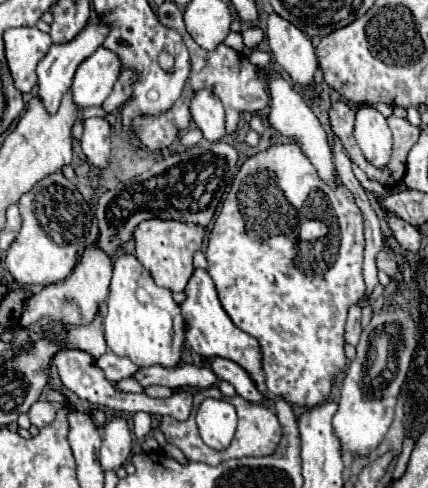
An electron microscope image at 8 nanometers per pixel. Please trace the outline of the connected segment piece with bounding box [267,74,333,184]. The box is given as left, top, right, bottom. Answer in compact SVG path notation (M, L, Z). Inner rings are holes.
M269 74L267 76L269 82L269 94L271 94L271 114L269 114L269 124L281 132L287 138L293 138L303 152L307 154L307 158L313 162L313 166L317 168L319 176L323 176L323 180L327 180L327 184L333 184L333 162L331 162L331 148L327 142L327 134L321 128L319 120L315 118L313 110L305 104L305 100L299 96L299 92L295 92L291 88L289 82L285 82L279 74Z

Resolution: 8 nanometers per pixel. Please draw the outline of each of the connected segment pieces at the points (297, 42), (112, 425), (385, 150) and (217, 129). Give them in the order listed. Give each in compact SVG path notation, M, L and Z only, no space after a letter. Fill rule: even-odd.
M271 12L267 18L267 40L273 58L297 84L309 84L317 70L317 56L311 38L297 26Z
M111 416L103 430L103 446L99 452L99 460L103 470L117 470L129 460L131 454L131 430L125 418Z
M373 104L357 106L355 140L371 164L387 164L391 156L391 130L385 122L385 116Z
M201 88L195 92L191 100L191 116L209 142L217 142L225 136L223 104L211 90Z

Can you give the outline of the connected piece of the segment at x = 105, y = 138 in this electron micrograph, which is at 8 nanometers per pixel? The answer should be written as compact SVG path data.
M93 116L93 118L83 120L83 126L85 126L85 132L81 138L83 154L89 158L91 164L95 164L99 168L107 166L109 152L111 152L111 142L109 142L111 126L109 126L109 122L105 118Z

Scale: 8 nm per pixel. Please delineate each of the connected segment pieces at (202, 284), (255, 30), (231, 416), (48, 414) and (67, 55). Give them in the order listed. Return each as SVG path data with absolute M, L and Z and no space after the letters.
M195 270L195 274L191 276L187 288L185 288L187 300L181 304L181 312L183 318L187 320L187 336L185 336L185 344L191 346L197 354L205 356L205 358L227 358L233 360L235 364L239 364L241 368L245 368L249 372L249 376L253 378L257 390L269 398L267 394L267 384L265 384L265 374L263 374L263 356L261 356L261 346L257 342L257 338L245 334L243 330L239 330L231 318L227 316L227 312L223 310L219 298L217 298L217 290L215 284L211 280L211 276L205 270Z
M255 24L243 30L243 42L245 42L247 46L251 46L251 48L253 48L253 46L257 46L257 44L263 40L263 36L265 36L265 34L263 34L263 30L261 30L259 26L255 26Z
M207 398L197 410L197 426L205 442L223 450L231 440L231 428L237 424L235 408L227 400Z
M37 400L29 408L27 414L29 414L33 426L43 428L43 426L47 426L47 424L51 424L55 420L55 404L51 404L49 400Z
M97 20L97 22L89 22L73 40L69 42L63 42L63 44L53 44L47 52L47 56L39 62L37 66L37 86L39 86L39 98L43 100L43 106L49 110L49 112L57 112L59 108L59 102L63 98L63 94L71 88L71 80L75 76L75 70L79 68L79 64L91 56L91 52L95 52L103 40L107 38L107 32L111 30L109 24L103 24L103 20Z

